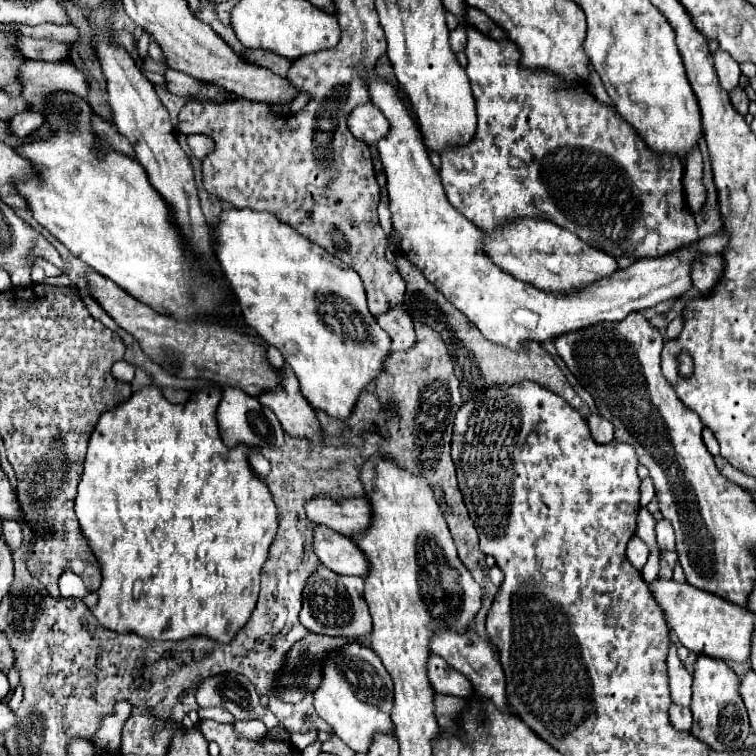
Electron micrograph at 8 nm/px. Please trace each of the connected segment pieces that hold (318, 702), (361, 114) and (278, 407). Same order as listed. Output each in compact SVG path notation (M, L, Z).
M353 643L331 655L323 665L323 683L313 697L319 717L327 721L333 733L357 753L367 753L375 735L393 735L395 731L391 721L393 679L387 675L379 655L367 645Z
M373 103L355 107L355 111L349 115L349 127L351 133L367 145L377 145L391 129L383 111Z
M285 365L283 377L283 387L259 395L259 403L263 403L263 407L269 407L277 415L285 433L289 433L291 437L307 439L315 445L323 443L323 427L315 415L315 409L303 397L289 365Z

